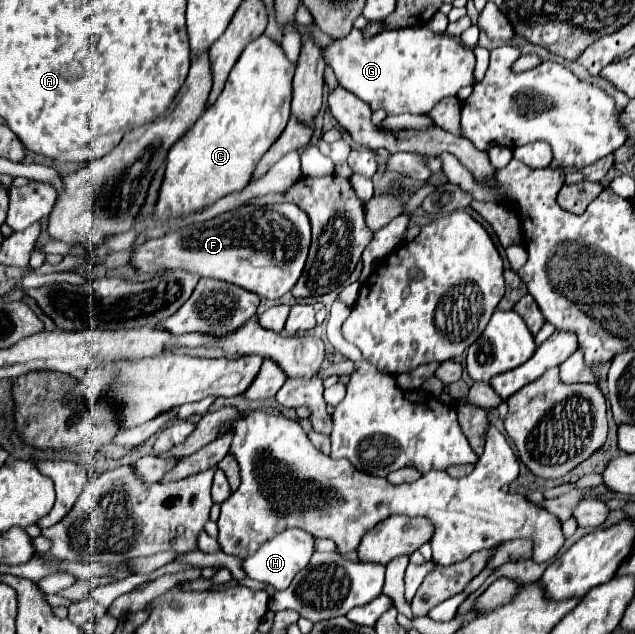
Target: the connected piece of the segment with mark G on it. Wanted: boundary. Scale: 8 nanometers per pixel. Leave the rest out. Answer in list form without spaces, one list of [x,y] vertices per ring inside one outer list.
[[[411,26],[401,30],[385,30],[377,36],[367,38],[361,28],[353,28],[347,36],[331,40],[321,54],[327,64],[335,70],[339,84],[367,102],[371,108],[383,108],[389,116],[409,112],[409,114],[425,114],[431,112],[445,96],[457,94],[463,86],[475,84],[475,54],[473,48],[465,48],[461,42],[447,34],[431,32],[427,26]]]

